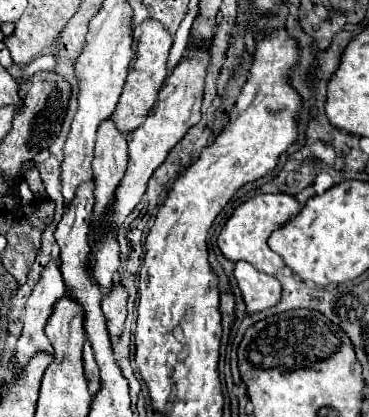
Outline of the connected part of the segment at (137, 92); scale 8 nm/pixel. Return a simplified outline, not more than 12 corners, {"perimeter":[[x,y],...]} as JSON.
{"perimeter":[[149,18],[135,26],[135,60],[111,116],[133,132],[167,76],[173,36]]}

